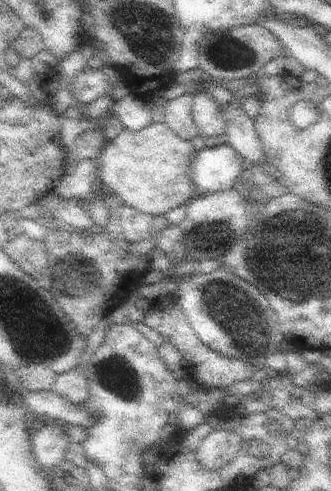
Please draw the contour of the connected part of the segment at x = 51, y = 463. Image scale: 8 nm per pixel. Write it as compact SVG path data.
M56 421L56 423L48 423L42 429L32 433L34 459L36 459L38 467L48 475L66 459L68 445L72 445L70 437L66 435L68 427L70 425Z

